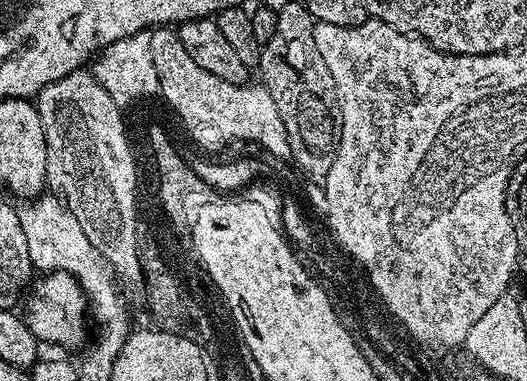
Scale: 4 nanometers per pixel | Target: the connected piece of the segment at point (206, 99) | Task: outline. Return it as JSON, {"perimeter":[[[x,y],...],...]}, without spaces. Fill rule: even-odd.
{"perimeter":[[[171,28],[152,29],[149,48],[153,51],[153,68],[157,68],[159,94],[164,103],[174,106],[183,115],[184,131],[195,134],[205,146],[219,146],[227,138],[244,138],[271,154],[272,159],[291,158],[291,145],[281,124],[281,114],[273,104],[273,96],[269,96],[262,84],[229,84],[229,80],[205,72],[205,68],[197,68],[189,52],[181,48],[178,33]]]}

